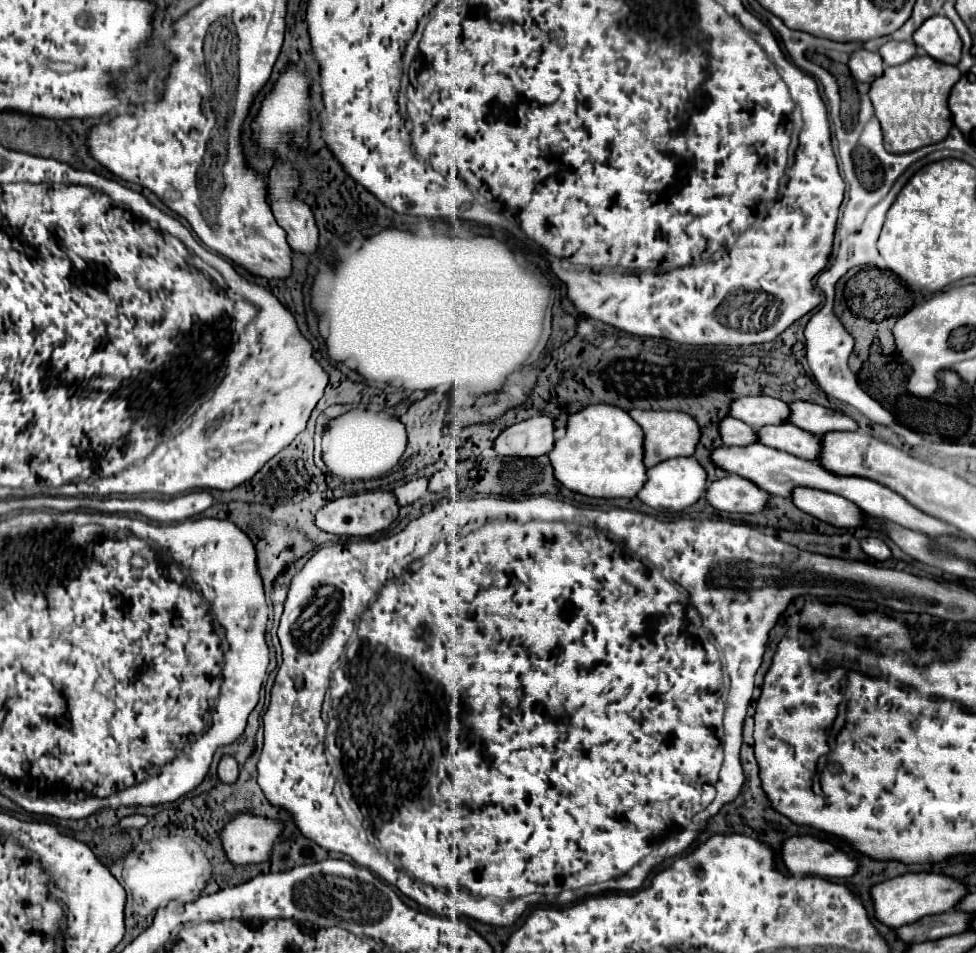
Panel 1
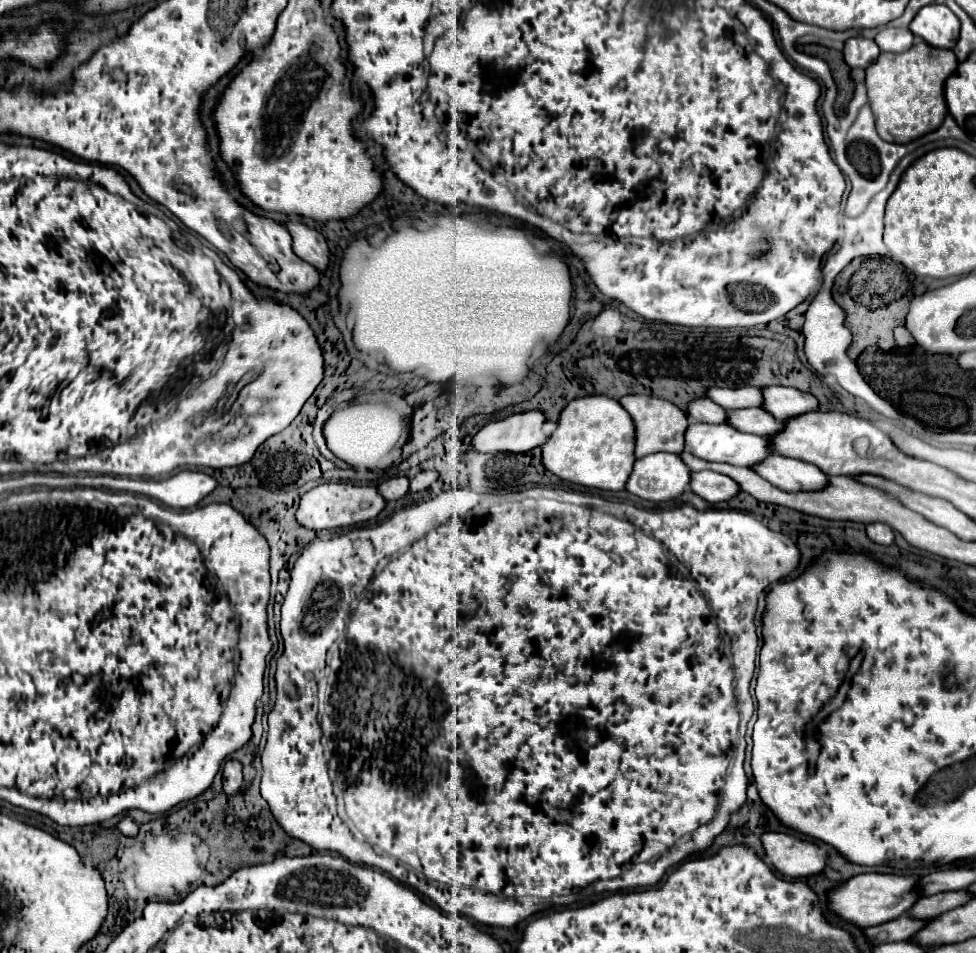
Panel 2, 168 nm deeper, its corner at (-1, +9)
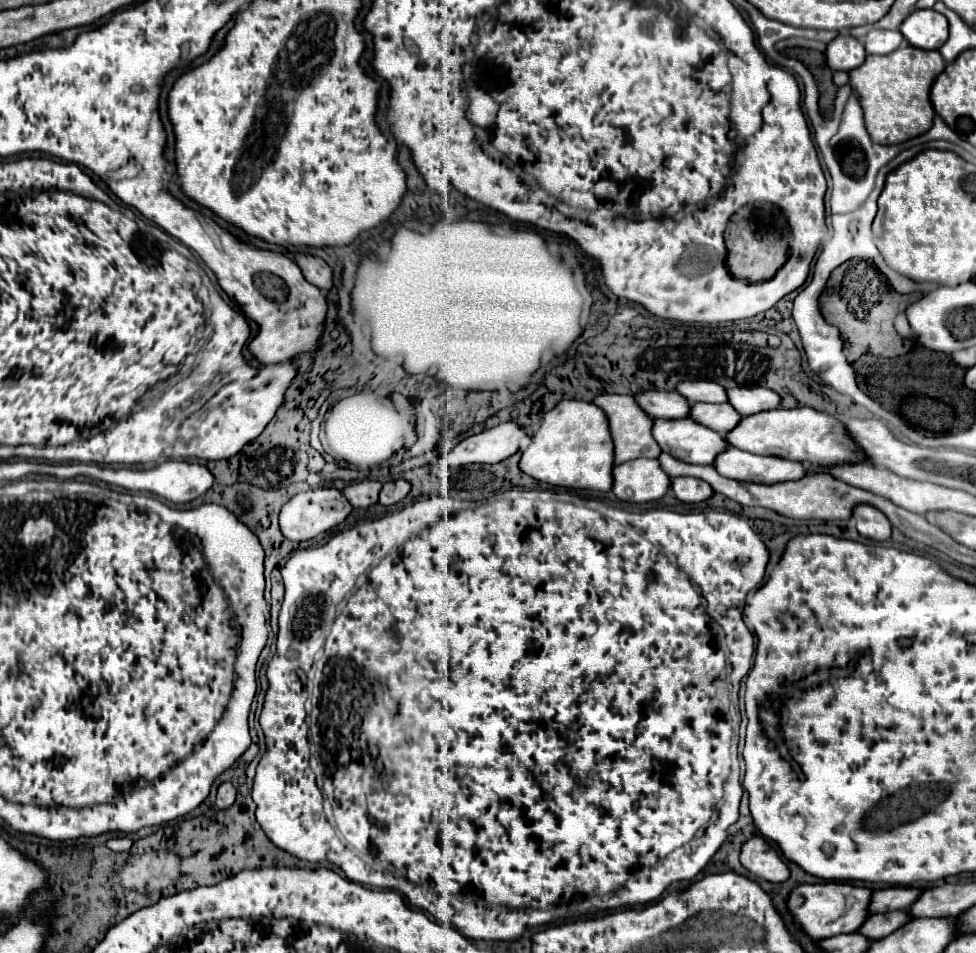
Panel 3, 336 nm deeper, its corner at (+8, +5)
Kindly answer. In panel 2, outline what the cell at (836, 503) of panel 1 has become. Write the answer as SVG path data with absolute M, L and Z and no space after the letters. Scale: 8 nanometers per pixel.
M776 453L760 463L760 467L754 467L754 471L786 493L820 491L828 485L828 475L824 475L818 467L812 467L812 463L800 463L798 459Z

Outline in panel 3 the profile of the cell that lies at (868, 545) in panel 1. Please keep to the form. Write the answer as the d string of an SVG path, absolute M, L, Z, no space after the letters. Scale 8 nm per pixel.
M859 503L853 507L853 519L857 525L857 531L863 537L869 537L873 541L887 541L891 537L891 523L889 519L873 505Z

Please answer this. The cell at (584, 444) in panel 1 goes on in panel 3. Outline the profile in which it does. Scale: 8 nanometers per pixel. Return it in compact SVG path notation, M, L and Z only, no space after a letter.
M563 399L543 415L539 431L523 451L519 469L529 477L567 489L609 491L611 477L611 435L607 435L607 417L599 407L585 401Z

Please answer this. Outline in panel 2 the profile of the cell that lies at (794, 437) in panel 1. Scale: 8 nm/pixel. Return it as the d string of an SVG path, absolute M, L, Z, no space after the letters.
M740 409L728 411L728 423L742 433L752 433L760 437L772 437L784 431L784 423L772 417L766 409Z

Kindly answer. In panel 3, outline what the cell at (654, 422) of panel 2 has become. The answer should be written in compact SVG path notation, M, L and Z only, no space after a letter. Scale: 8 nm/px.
M599 395L593 399L593 403L605 411L607 421L609 421L609 433L615 445L615 465L637 459L637 457L649 457L649 459L657 459L661 449L655 443L653 435L651 435L651 423L653 419L643 415L643 411L639 411L639 405L635 403L635 399L631 395Z

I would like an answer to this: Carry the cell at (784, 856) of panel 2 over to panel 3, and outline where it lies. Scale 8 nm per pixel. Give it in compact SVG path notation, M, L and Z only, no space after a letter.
M751 837L749 841L745 841L739 853L739 861L753 877L771 883L781 883L789 877L787 865L777 855L777 851L765 843L763 837Z

